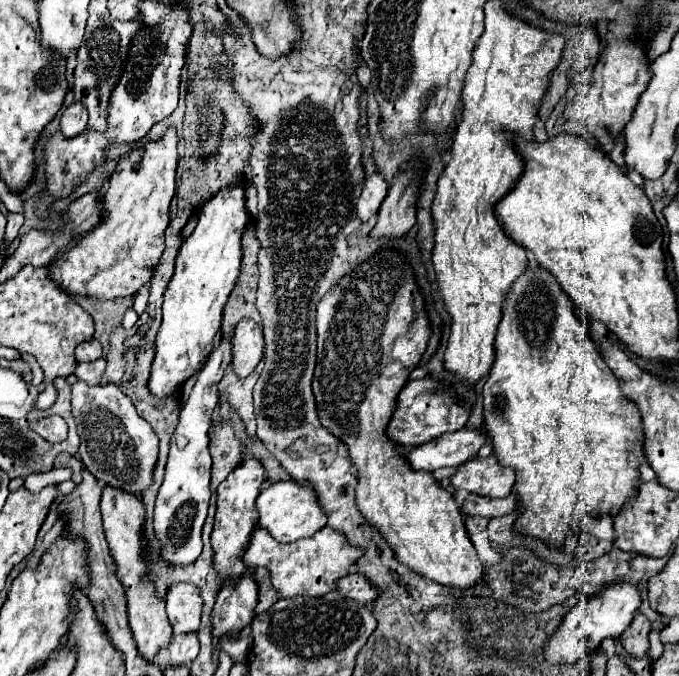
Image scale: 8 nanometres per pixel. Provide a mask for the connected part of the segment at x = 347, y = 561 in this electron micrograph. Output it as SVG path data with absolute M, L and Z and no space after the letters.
M257 528L251 536L251 542L243 554L243 562L247 570L253 568L267 568L271 576L273 588L279 592L283 598L293 598L293 596L323 596L331 590L335 590L335 582L343 576L347 576L349 566L353 564L355 558L359 558L363 552L359 548L349 546L345 536L339 536L331 528L323 528L311 538L303 538L291 544L281 544L273 540L267 530Z

